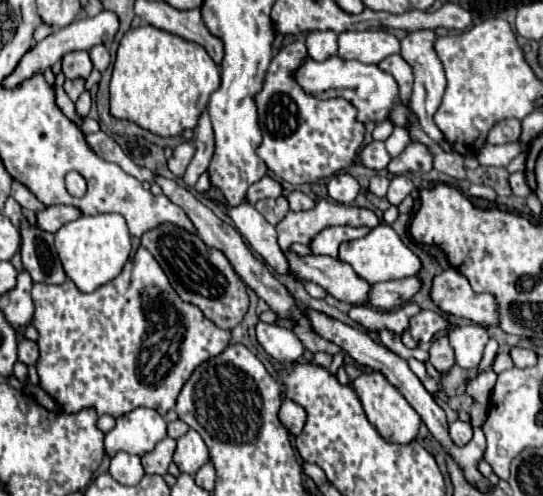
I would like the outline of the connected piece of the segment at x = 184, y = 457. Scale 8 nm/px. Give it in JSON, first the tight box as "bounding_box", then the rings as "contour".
{"bounding_box":[173,430,209,476],"contour":[[[189,430],[185,436],[177,440],[173,462],[179,466],[181,472],[187,472],[193,476],[203,464],[207,464],[207,460],[209,460],[207,446],[195,430]]]}

